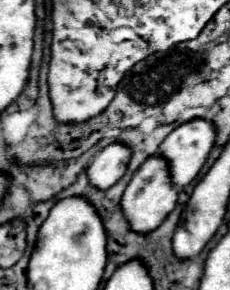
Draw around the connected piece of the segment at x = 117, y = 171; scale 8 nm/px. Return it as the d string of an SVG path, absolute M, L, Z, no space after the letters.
M124 142L108 144L96 154L94 162L88 166L90 182L100 190L110 188L124 176L130 158L132 158L132 148L128 144Z

